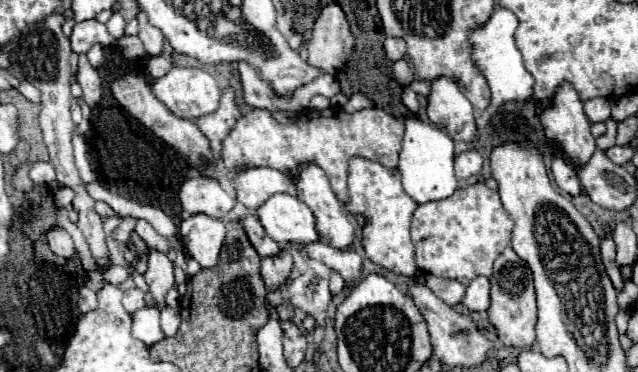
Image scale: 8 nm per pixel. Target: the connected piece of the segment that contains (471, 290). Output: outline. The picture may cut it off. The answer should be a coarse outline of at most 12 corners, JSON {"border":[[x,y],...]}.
{"border":[[474,278],[462,304],[472,312],[490,306],[490,280]]}

